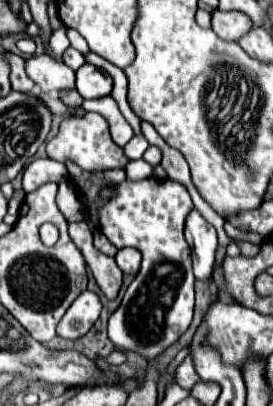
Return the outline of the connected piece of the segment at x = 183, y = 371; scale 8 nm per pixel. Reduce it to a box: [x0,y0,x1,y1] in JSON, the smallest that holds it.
[175,348,203,390]

